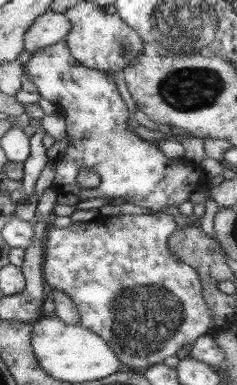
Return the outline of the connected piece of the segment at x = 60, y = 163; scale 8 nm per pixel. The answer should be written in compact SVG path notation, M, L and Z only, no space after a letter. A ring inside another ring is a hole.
M64 40L33 52L22 67L22 77L36 86L37 93L43 99L47 99L57 107L66 123L66 137L68 137L69 144L63 149L63 155L55 160L54 177L51 184L59 194L69 193L69 195L75 195L80 201L93 199L93 197L106 197L110 200L121 197L125 203L136 205L155 214L163 212L166 207L177 208L183 201L189 199L191 193L198 191L202 184L206 183L207 177L198 164L188 162L183 158L170 160L159 149L155 153L155 145L141 139L136 131L131 131L129 111L123 99L119 97L113 79L105 72L81 66L72 58ZM81 169L99 175L100 182L97 187L83 188L75 182L75 177Z

